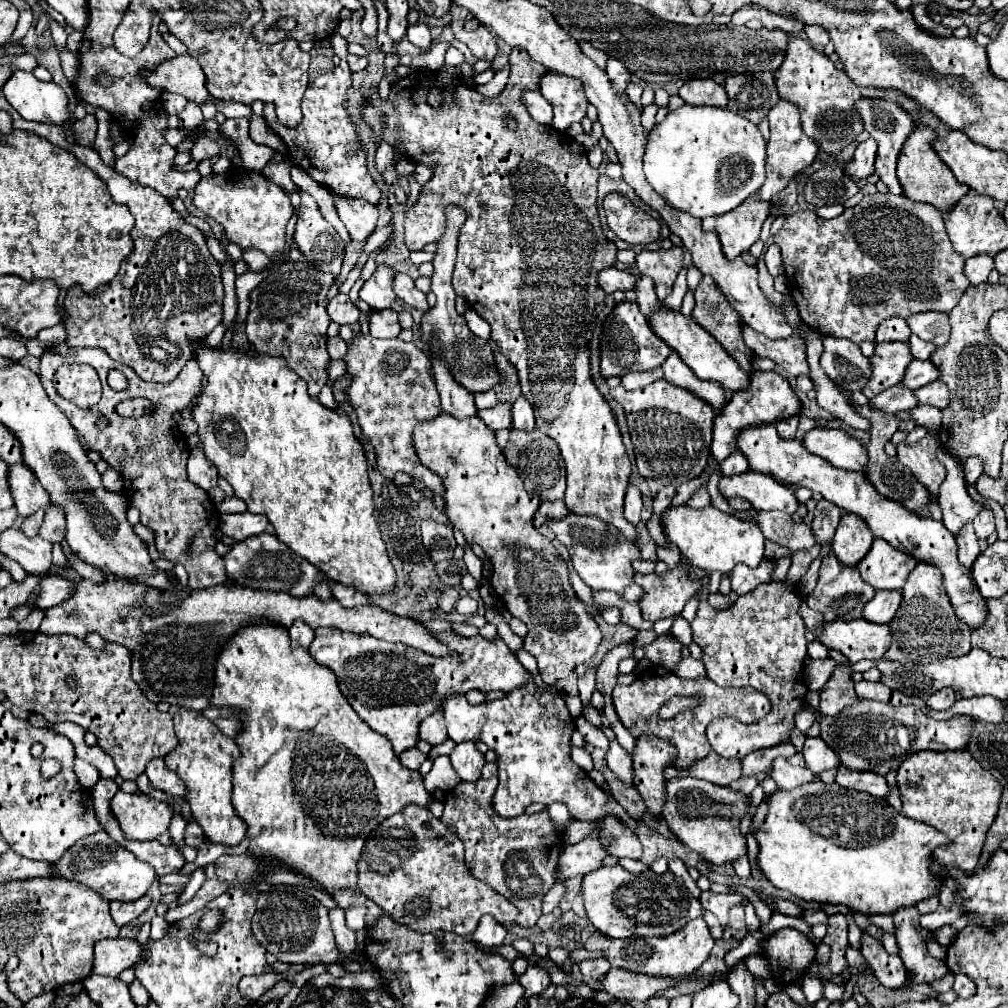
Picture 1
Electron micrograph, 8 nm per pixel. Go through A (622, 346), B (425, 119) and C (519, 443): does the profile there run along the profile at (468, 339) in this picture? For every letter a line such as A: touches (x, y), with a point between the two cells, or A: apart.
A: apart
B: touches (445, 219)
C: apart

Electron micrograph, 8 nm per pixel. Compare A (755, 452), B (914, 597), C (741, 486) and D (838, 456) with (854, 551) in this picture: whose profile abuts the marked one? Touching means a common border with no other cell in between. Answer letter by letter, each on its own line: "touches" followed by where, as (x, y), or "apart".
A: touches (863, 520)
B: apart
C: apart
D: apart

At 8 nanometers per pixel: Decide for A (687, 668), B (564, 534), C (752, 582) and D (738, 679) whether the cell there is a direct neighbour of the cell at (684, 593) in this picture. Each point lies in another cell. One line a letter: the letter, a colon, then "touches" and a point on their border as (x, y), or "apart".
A: apart
B: touches (639, 586)
C: apart
D: touches (693, 580)

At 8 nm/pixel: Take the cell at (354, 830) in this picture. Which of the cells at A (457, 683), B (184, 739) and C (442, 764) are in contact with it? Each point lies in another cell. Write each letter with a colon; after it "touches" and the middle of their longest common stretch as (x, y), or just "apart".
A: touches (350, 704)
B: touches (232, 788)
C: touches (425, 787)

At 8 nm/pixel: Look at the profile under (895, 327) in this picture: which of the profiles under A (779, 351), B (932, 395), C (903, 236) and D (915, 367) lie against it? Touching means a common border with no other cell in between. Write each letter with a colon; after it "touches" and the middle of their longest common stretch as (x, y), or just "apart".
A: apart
B: apart
C: touches (884, 320)
D: apart

